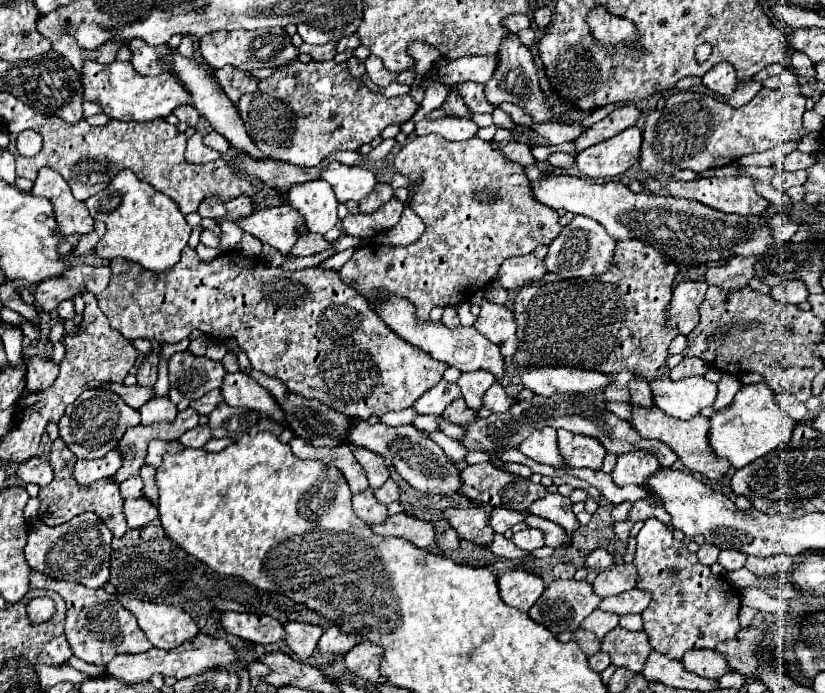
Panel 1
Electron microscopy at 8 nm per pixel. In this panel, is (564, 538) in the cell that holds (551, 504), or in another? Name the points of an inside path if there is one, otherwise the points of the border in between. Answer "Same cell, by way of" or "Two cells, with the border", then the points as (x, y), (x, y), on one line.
Two cells, with the border (531, 514), (543, 517), (544, 519), (548, 519), (548, 521), (557, 523), (558, 525), (560, 525), (560, 527), (563, 527), (569, 534), (571, 534)

